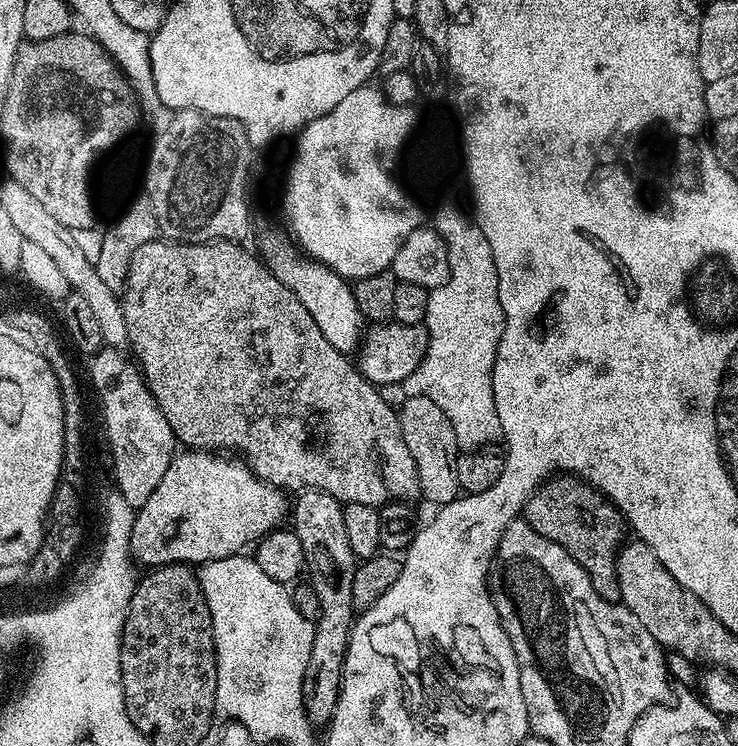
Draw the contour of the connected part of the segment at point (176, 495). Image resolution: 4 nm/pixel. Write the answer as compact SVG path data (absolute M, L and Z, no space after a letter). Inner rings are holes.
M181 451L173 456L172 465L166 474L162 474L162 482L154 486L154 494L146 498L141 508L135 509L130 538L133 557L147 566L199 566L243 553L248 543L251 545L281 527L280 519L286 516L284 499L286 496L281 489L273 488L271 484L258 479L243 459L225 458L214 452Z

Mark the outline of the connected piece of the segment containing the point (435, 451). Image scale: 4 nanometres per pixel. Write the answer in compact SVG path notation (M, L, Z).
M409 396L403 401L404 405L399 405L398 411L400 413L400 425L402 426L402 434L406 438L406 446L410 446L410 455L414 458L414 466L418 466L418 482L420 483L420 495L426 501L429 500L432 506L443 506L449 504L451 500L457 499L461 495L462 489L458 482L458 462L462 455L460 443L456 440L454 434L454 426L450 426L450 418L446 418L446 414L442 414L442 410L438 410L438 406L434 406L434 402L430 402L430 398L425 396Z

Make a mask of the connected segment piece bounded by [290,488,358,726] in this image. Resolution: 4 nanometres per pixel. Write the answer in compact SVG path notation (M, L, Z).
M305 488L295 500L296 505L293 508L291 505L290 508L290 528L298 534L298 542L302 542L306 576L318 596L320 606L320 615L314 621L314 650L310 652L310 662L304 679L304 709L313 726L324 726L331 720L340 697L344 655L348 653L352 625L357 615L352 601L352 587L358 561L354 550L350 550L344 505L338 498L317 488Z

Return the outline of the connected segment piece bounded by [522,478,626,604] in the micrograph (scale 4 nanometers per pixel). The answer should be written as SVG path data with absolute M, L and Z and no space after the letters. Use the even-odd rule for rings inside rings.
M563 479L545 480L540 489L528 499L522 519L542 538L562 546L588 571L594 590L606 602L621 603L620 587L616 577L616 558L625 543L626 521L597 488L583 482L563 484Z

